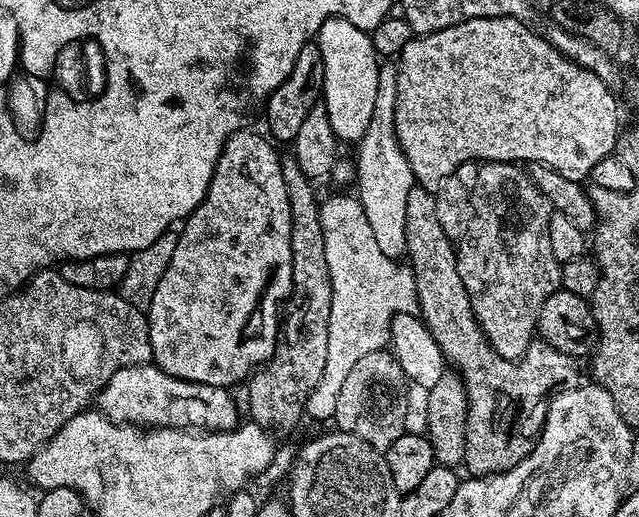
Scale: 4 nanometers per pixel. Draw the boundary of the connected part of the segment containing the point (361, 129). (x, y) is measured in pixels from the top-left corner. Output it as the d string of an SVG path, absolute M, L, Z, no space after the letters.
M344 17L327 19L316 33L315 44L321 51L321 103L326 107L329 123L340 142L356 144L364 137L374 104L377 103L381 58L373 47L370 34Z

